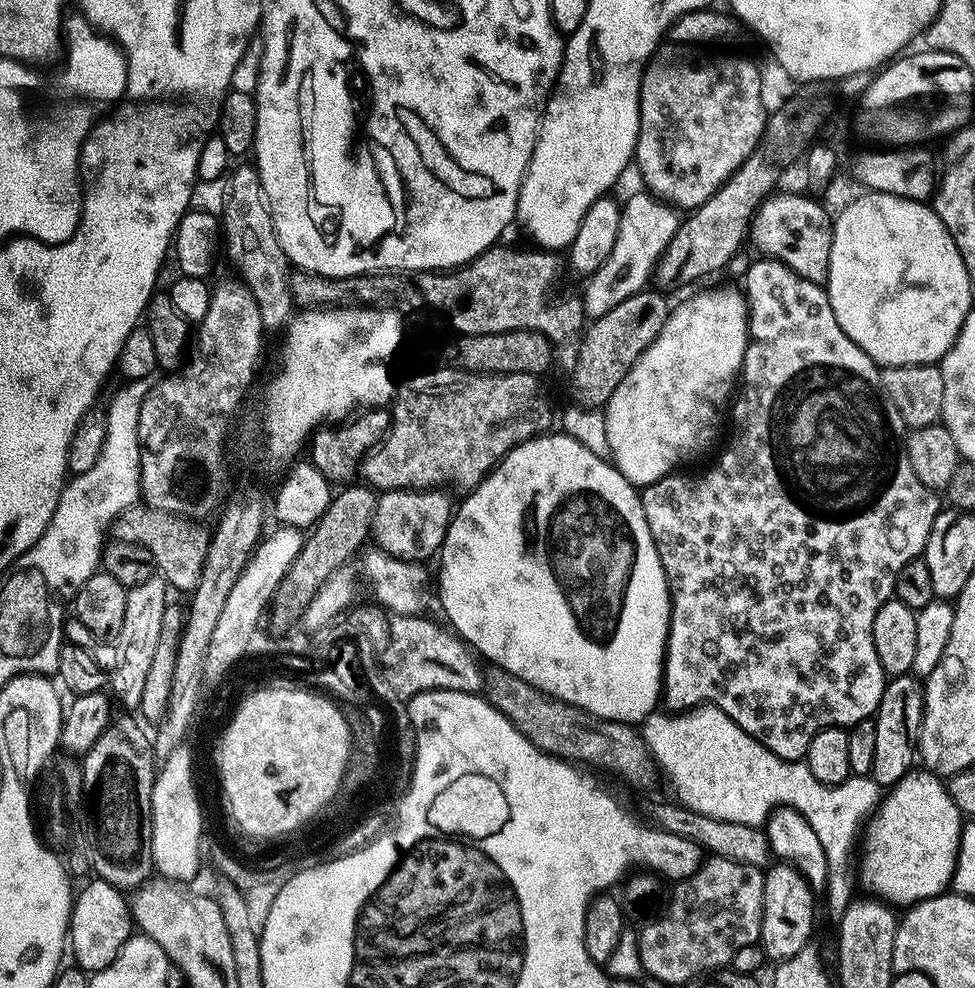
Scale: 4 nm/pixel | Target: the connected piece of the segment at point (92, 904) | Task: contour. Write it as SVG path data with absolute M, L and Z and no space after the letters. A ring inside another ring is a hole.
M92 878L84 889L75 893L72 901L72 916L68 920L68 944L70 956L85 972L101 972L122 950L122 946L133 935L134 921L129 901L119 888L113 888L105 880Z

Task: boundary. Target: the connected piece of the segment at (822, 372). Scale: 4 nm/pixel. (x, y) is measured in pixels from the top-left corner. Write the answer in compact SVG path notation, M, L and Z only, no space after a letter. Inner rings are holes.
M756 258L756 261L754 261L754 262L753 262L753 264L752 264L752 265L750 265L750 266L749 266L749 268L748 268L748 273L746 273L746 274L745 274L745 276L744 276L744 284L743 284L743 283L742 283L742 291L743 291L743 293L744 293L744 295L745 295L745 297L746 297L746 299L747 299L747 302L748 302L748 350L747 350L747 352L746 352L746 354L745 354L745 355L744 355L744 366L743 366L743 369L742 369L742 383L741 383L741 384L740 384L740 385L739 385L739 388L738 388L738 395L737 395L737 396L736 396L736 397L735 397L735 400L734 400L734 403L733 403L733 404L732 404L732 405L731 405L731 408L730 408L730 416L731 416L731 412L732 412L732 437L730 437L730 438L729 438L729 440L728 440L728 449L726 449L726 450L725 450L725 452L724 452L724 453L722 453L722 454L721 454L721 456L720 456L720 461L718 461L718 462L717 462L717 464L716 464L716 465L714 465L714 466L713 466L713 468L708 468L708 469L706 469L706 470L705 470L705 472L696 472L696 473L694 473L694 474L693 474L693 476L680 476L680 475L681 475L681 474L669 474L669 475L667 475L667 476L663 476L663 478L661 478L661 479L660 479L660 480L655 480L655 481L654 481L654 483L653 483L653 484L649 484L649 485L647 485L647 487L645 487L645 488L644 488L644 489L643 489L643 491L641 491L641 492L640 492L640 501L641 501L641 502L642 502L642 510L643 510L643 511L644 511L644 513L645 513L645 514L646 514L646 526L650 526L650 534L651 534L651 535L652 535L652 537L653 537L653 538L654 538L654 546L655 546L655 547L656 547L656 549L657 549L657 550L658 550L658 558L659 558L659 559L660 559L660 561L661 561L661 562L662 562L662 570L663 570L663 571L664 571L664 573L665 573L665 574L666 574L666 578L667 578L667 579L668 579L668 593L669 593L669 594L670 594L670 598L671 598L671 599L672 599L672 613L671 613L671 614L670 614L670 626L669 626L669 627L668 627L668 644L667 644L667 645L666 645L666 646L665 646L665 647L664 647L664 686L663 686L663 689L662 689L662 704L663 704L663 707L664 707L664 708L665 708L665 709L667 709L667 711L668 711L668 712L669 712L669 713L672 713L672 714L673 714L673 713L683 713L683 712L686 712L686 711L687 711L687 710L689 710L689 709L691 709L691 708L696 708L696 707L698 707L698 706L700 706L700 705L701 705L701 704L714 704L714 705L716 705L716 706L718 706L718 707L720 707L720 708L721 708L721 709L722 709L722 710L723 710L723 711L725 711L725 712L726 712L726 714L728 714L728 715L729 715L729 716L730 716L730 718L732 718L732 719L733 719L733 720L734 720L734 722L736 722L736 723L737 723L737 724L738 724L738 726L740 726L740 727L741 727L741 728L742 728L742 730L744 730L744 731L745 731L745 732L746 732L746 734L748 734L748 735L752 735L752 736L753 736L753 738L755 738L755 739L756 739L756 740L760 740L760 742L761 742L761 744L762 744L762 746L764 746L764 747L766 747L766 748L769 748L769 749L770 749L770 750L771 750L771 751L772 751L772 752L773 752L773 753L774 753L774 754L776 754L776 755L777 755L777 756L778 756L778 758L780 758L780 759L784 759L784 760L789 760L789 761L803 761L803 760L804 760L804 759L805 759L805 757L807 757L807 754L808 754L808 747L809 747L809 746L810 746L810 742L811 742L811 741L812 741L812 739L813 739L813 738L814 738L814 734L818 734L818 733L819 733L819 732L821 732L821 731L822 731L822 729L823 729L823 728L835 728L835 727L837 727L837 726L851 726L851 725L854 725L854 724L857 724L857 723L858 723L858 722L862 722L862 721L863 721L863 720L866 720L866 719L869 719L869 718L872 718L872 717L875 717L875 715L876 715L876 711L877 711L877 710L878 710L878 706L879 706L879 705L880 705L880 703L881 703L881 702L882 702L882 694L883 694L883 693L884 693L884 686L885 686L885 683L886 683L886 673L885 673L885 670L884 670L884 667L883 667L883 666L882 666L882 662L878 662L878 650L874 650L874 618L875 618L875 617L876 617L876 615L877 615L877 614L878 614L878 610L882 610L882 606L883 606L883 605L884 605L884 604L885 604L885 603L886 603L886 602L887 602L887 600L890 600L890 599L893 599L893 596L894 596L894 593L895 593L895 591L896 591L896 579L897 579L897 578L898 578L898 570L902 570L902 566L906 566L906 562L910 562L910 561L911 561L911 560L915 560L915 559L917 559L917 557L919 557L919 556L920 556L920 555L921 555L921 553L923 553L923 550L924 550L924 547L925 547L925 546L926 546L926 542L927 542L927 541L928 541L928 535L929 535L929 534L930 534L930 530L931 530L931 529L932 529L932 527L933 527L933 526L934 526L934 518L935 518L935 517L936 517L936 514L937 514L937 511L938 511L938 505L936 505L936 496L937 496L937 493L936 493L936 492L935 492L935 491L933 491L933 489L930 489L930 488L927 488L927 487L926 487L926 486L922 486L922 482L918 482L918 474L914 474L914 466L910 466L910 454L909 454L909 453L908 453L908 441L907 441L907 439L906 439L906 425L905 425L905 422L904 422L904 419L903 419L903 418L902 418L902 414L898 414L898 406L894 406L894 402L893 402L893 401L892 401L892 399L891 399L891 398L890 398L890 397L889 397L889 396L888 396L888 391L887 391L887 390L886 390L886 386L885 386L885 385L884 385L884 383L883 383L883 382L882 382L882 368L881 368L881 365L879 365L879 364L877 364L877 363L876 363L876 361L875 361L875 360L872 360L872 359L870 359L870 358L869 358L869 357L868 357L868 355L867 355L867 354L866 354L866 350L862 350L862 349L861 349L861 348L860 348L860 347L859 347L859 346L857 346L857 344L855 344L855 342L854 342L854 341L853 341L853 340L852 340L852 339L850 339L850 337L849 337L849 336L848 336L848 335L846 335L846 334L845 334L845 332L844 332L844 331L843 331L843 330L842 330L842 326L838 326L838 318L834 318L834 310L833 310L833 309L832 309L832 307L831 307L831 306L830 306L830 298L829 298L829 297L828 297L828 294L827 294L827 291L825 291L825 289L824 289L824 288L823 288L823 287L821 287L821 285L818 285L818 284L815 284L815 283L814 283L814 282L810 282L810 281L809 281L809 280L807 280L807 279L806 279L806 278L802 278L802 277L801 277L801 276L799 276L799 275L798 275L798 274L794 274L794 270L790 270L790 269L789 269L789 268L787 268L787 267L786 267L786 266L785 266L785 264L783 264L783 263L782 263L782 262L778 262L778 261L777 261L777 260L769 260L769 259L767 259L767 258Z

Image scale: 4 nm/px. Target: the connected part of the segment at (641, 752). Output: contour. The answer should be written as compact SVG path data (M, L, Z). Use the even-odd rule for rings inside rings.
M503 670L496 672L493 678L491 675L486 684L488 703L493 704L530 743L538 746L540 751L547 752L549 756L559 756L561 760L575 762L580 766L591 766L593 769L605 768L606 771L621 776L626 783L633 784L636 788L652 788L655 786L656 778L658 779L657 763L654 761L652 752L643 740L641 733L633 725L623 724L617 720L602 720L599 716L590 714L578 706L555 700L554 697L530 686L514 674Z

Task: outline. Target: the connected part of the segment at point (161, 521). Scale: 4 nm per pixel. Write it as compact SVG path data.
M137 502L128 508L114 522L114 532L119 541L133 546L139 546L148 552L151 563L161 568L167 583L185 594L191 594L198 586L200 571L203 570L204 559L207 556L210 532L200 522L187 518L172 516L162 510L154 510Z

